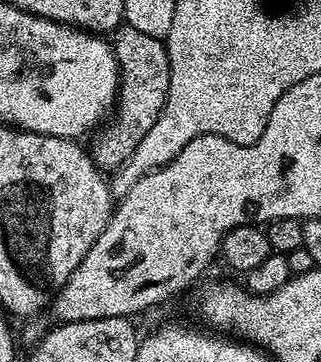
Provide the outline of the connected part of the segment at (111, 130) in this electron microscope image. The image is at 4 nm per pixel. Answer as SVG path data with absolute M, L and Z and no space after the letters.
M123 26L114 33L113 47L115 61L119 64L119 90L113 115L102 125L103 133L95 144L95 152L93 150L94 161L103 170L117 170L126 162L129 154L137 150L141 138L145 138L153 122L157 122L169 94L169 58L163 40Z

